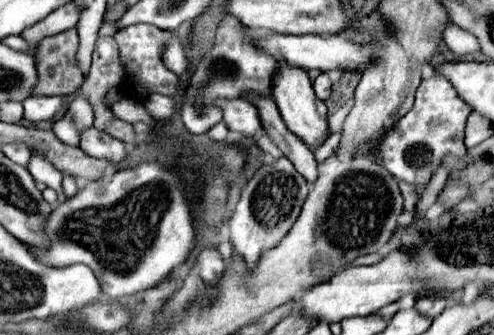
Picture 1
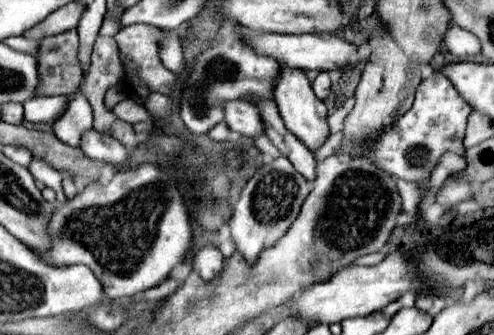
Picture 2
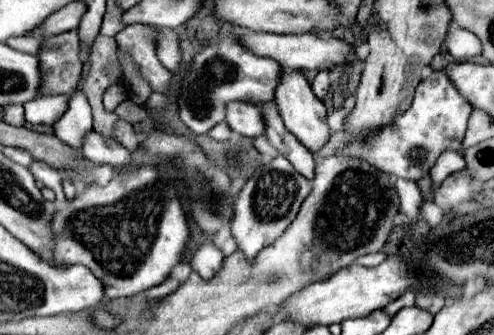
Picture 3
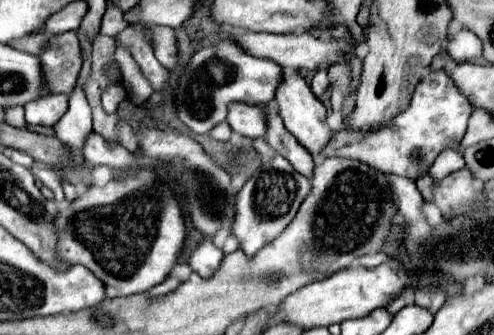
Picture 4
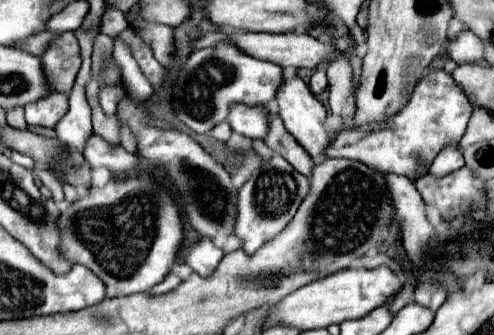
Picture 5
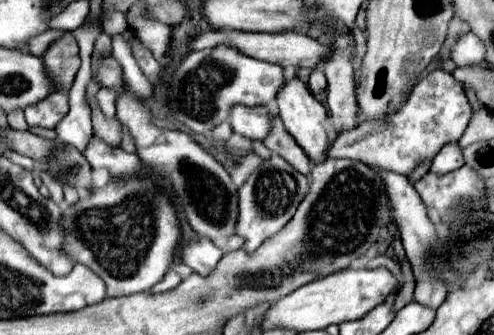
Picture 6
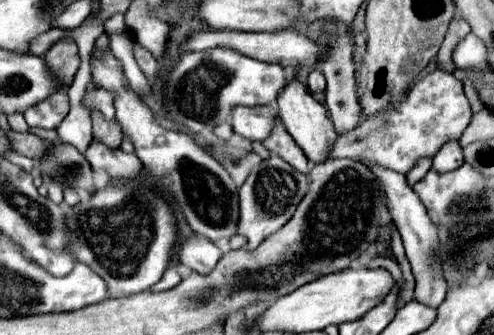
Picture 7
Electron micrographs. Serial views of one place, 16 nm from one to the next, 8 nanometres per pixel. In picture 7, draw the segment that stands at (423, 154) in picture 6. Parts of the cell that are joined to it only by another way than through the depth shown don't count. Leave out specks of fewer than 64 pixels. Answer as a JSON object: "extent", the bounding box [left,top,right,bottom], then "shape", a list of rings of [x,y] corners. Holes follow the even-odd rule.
{"extent":[330,70,472,174],"shape":[[[434,70],[418,80],[394,110],[368,118],[356,130],[338,136],[330,150],[330,158],[351,158],[408,174],[420,158],[434,158],[446,142],[458,140],[470,118],[472,110],[462,82],[450,72]]]}

